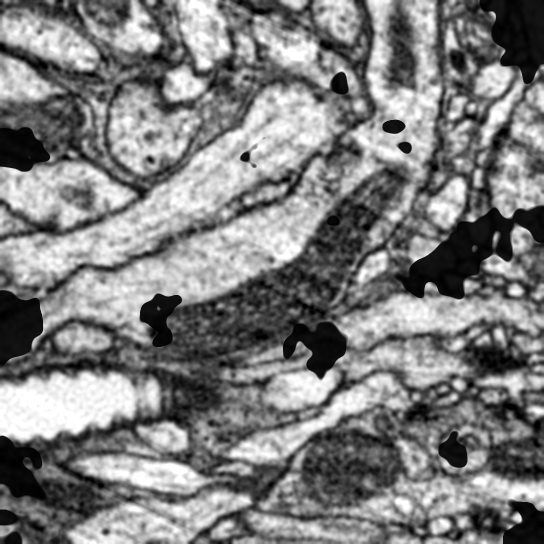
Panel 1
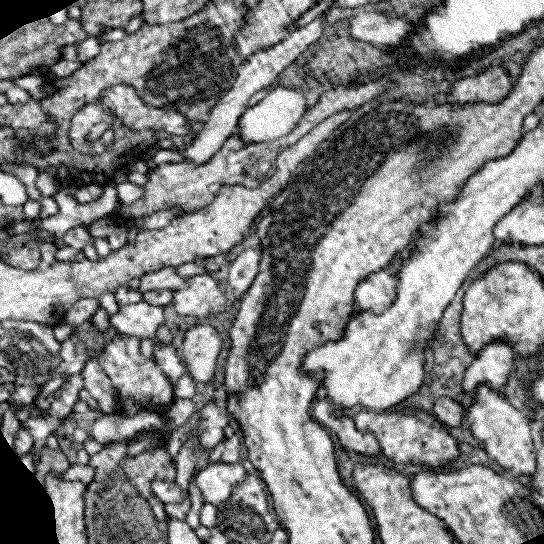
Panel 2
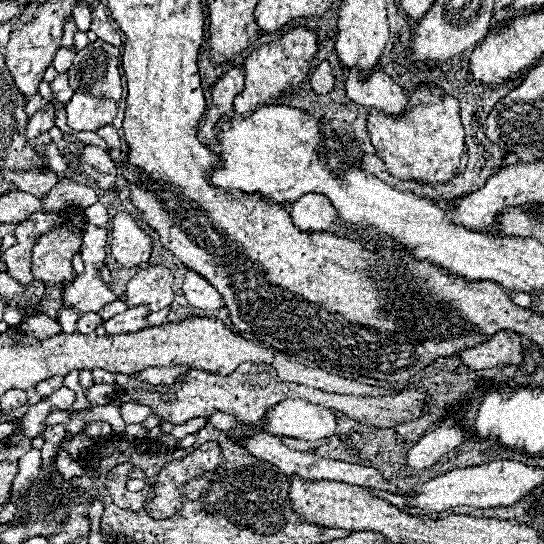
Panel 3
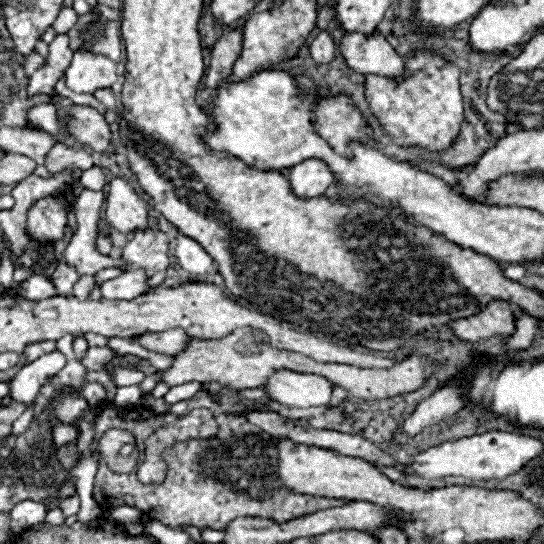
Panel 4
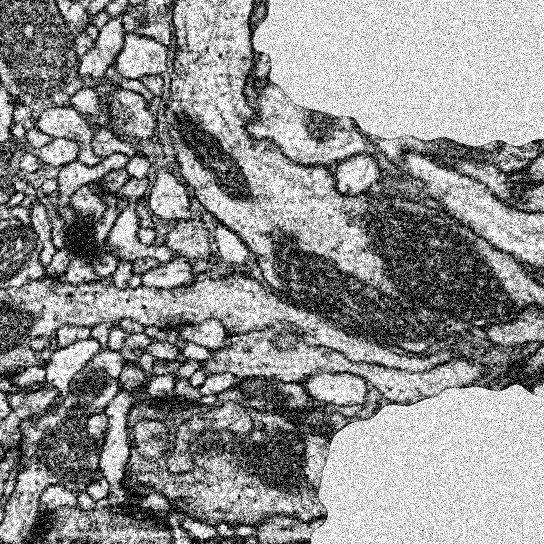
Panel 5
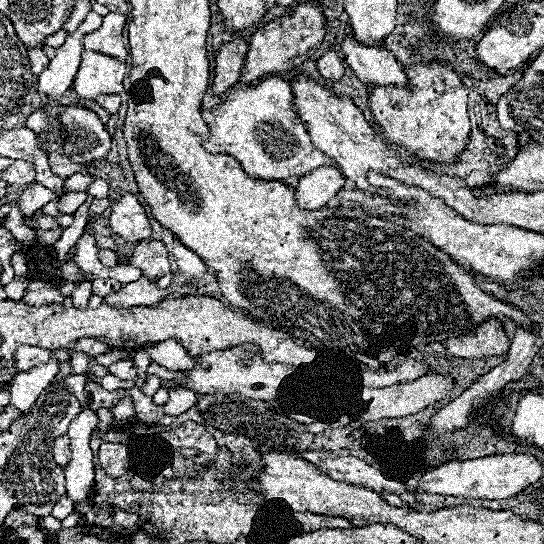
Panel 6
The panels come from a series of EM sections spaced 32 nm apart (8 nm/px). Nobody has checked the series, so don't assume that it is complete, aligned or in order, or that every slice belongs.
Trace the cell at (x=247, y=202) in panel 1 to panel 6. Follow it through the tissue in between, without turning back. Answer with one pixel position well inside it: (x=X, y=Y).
(x=313, y=191)

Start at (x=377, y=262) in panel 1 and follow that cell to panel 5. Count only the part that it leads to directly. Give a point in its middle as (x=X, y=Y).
(x=232, y=249)

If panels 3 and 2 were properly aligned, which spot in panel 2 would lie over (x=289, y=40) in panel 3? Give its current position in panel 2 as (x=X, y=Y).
(x=433, y=459)

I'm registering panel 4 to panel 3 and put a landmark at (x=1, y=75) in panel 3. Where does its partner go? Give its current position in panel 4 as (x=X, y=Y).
(x=1, y=36)

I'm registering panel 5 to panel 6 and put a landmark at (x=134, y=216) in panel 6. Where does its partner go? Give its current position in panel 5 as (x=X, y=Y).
(x=175, y=196)

